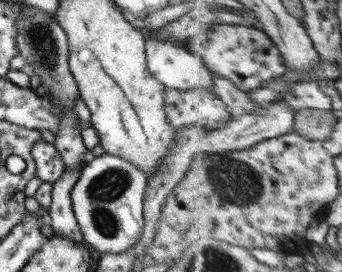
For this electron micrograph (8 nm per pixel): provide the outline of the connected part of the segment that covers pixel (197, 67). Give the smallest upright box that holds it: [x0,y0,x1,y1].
[145,36,215,90]

